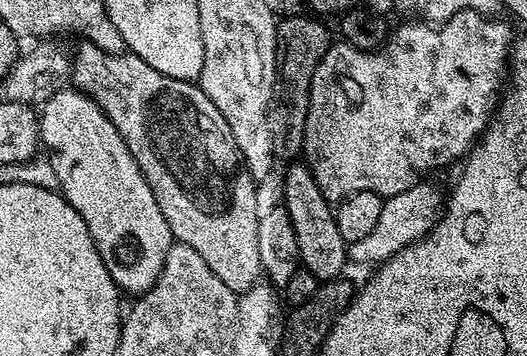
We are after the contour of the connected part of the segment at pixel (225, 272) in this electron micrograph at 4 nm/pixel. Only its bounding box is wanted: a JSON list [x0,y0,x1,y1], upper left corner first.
[71,39,262,295]

